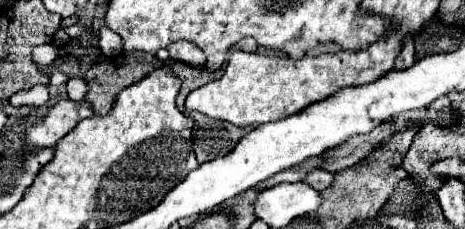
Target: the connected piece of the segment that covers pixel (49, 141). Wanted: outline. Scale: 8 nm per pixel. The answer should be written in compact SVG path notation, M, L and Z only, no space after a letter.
M64 99L58 101L46 119L38 121L26 131L26 143L38 145L38 147L56 147L56 143L68 135L76 125L80 123L80 111L78 103Z

